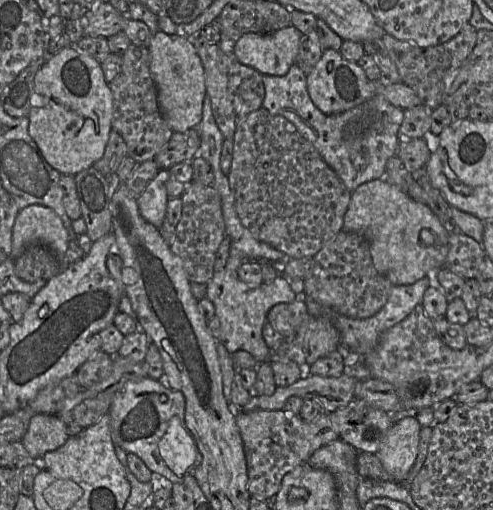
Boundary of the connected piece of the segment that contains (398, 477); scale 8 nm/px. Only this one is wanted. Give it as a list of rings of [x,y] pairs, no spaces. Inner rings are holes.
[[[405,417],[394,423],[387,431],[377,455],[394,482],[405,482],[415,463],[421,428],[416,418]]]

